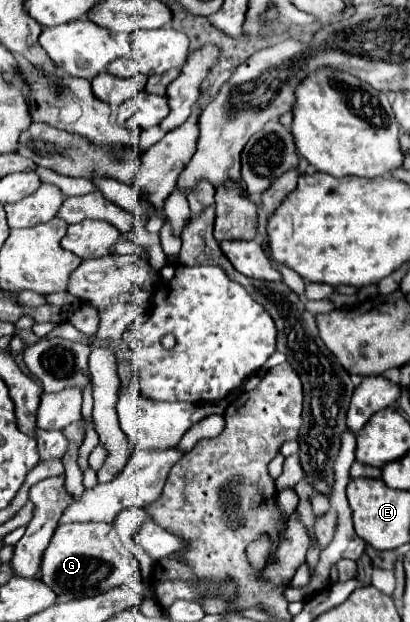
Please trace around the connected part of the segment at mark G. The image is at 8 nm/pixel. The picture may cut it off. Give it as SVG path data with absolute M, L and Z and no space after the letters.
M69 523L59 525L41 559L41 581L55 591L61 601L79 597L95 597L113 587L135 583L141 579L139 563L133 555L121 555L107 539L107 523Z

